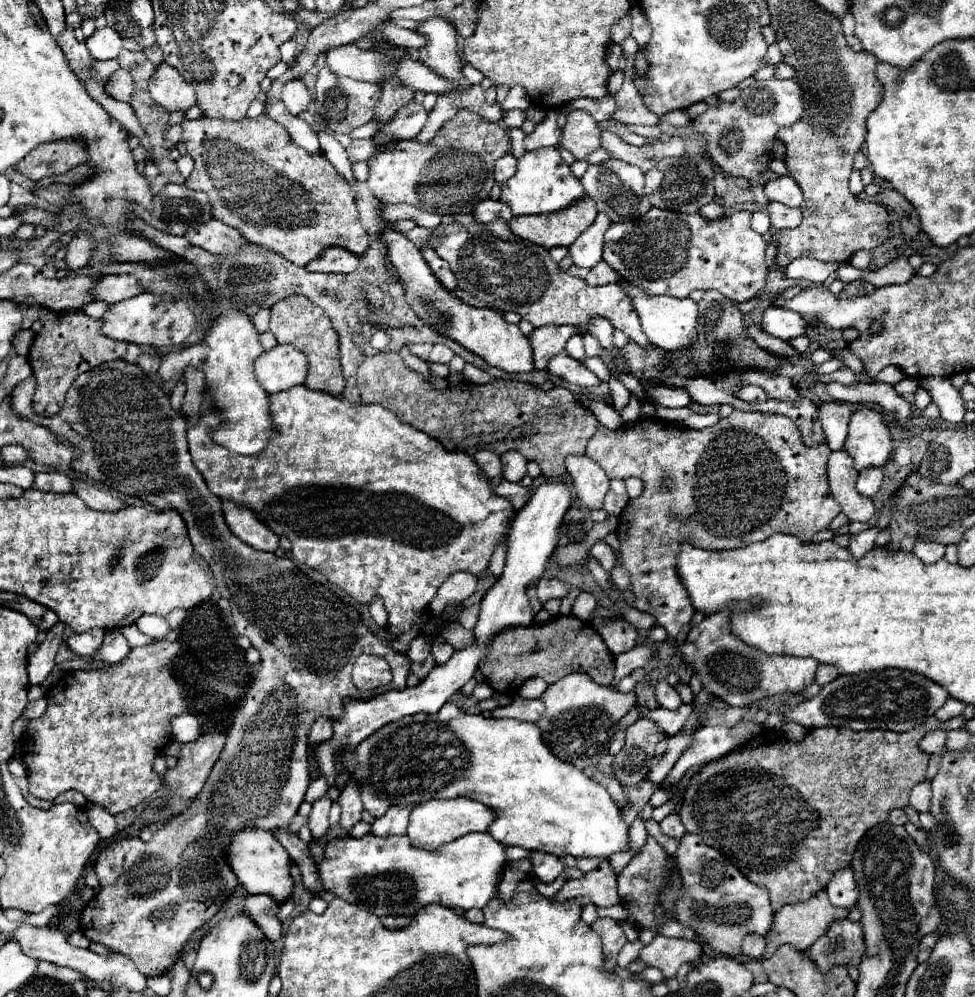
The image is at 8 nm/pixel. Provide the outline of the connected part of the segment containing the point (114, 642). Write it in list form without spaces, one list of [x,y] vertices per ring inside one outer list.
[[[113,630],[105,634],[103,646],[93,654],[93,660],[105,662],[105,664],[117,664],[127,656],[127,652],[129,652],[129,644],[125,636],[119,630]]]

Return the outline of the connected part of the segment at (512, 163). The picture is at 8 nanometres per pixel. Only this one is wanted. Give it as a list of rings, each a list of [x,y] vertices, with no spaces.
[[[505,154],[503,158],[499,158],[495,162],[495,170],[493,170],[495,172],[495,180],[497,182],[505,182],[515,174],[515,170],[517,170],[517,160],[511,154]]]

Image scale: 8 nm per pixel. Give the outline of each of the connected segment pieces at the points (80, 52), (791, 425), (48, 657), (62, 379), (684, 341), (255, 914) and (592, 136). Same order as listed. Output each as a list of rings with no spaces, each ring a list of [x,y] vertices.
[[[67,26],[67,28],[63,30],[63,34],[59,34],[57,44],[59,44],[61,50],[65,52],[65,56],[67,56],[67,60],[69,60],[69,66],[73,68],[73,72],[77,74],[77,78],[79,78],[81,82],[85,82],[85,80],[89,78],[87,68],[93,64],[93,58],[91,58],[91,54],[89,54],[87,46],[85,46],[83,42],[77,42],[77,40],[75,40],[75,34],[73,34],[71,26]]]
[[[733,410],[731,416],[703,430],[675,426],[659,418],[639,418],[637,422],[625,424],[617,430],[599,426],[587,442],[587,456],[591,456],[609,478],[635,476],[643,480],[641,496],[629,500],[619,516],[617,536],[621,542],[623,566],[631,574],[635,608],[655,616],[655,624],[667,630],[667,640],[655,652],[659,662],[669,662],[673,658],[675,636],[685,624],[689,624],[695,612],[687,590],[681,586],[675,572],[675,554],[679,552],[679,544],[689,542],[705,550],[741,548],[761,542],[775,532],[793,534],[799,540],[809,542],[813,534],[825,530],[841,512],[841,506],[831,496],[827,484],[829,454],[831,450],[827,444],[805,446],[799,426],[781,414]]]
[[[37,650],[35,654],[29,656],[29,682],[31,684],[41,684],[49,672],[53,670],[55,654],[45,654],[43,650]]]
[[[47,308],[39,310],[39,320],[43,324],[43,330],[35,336],[35,342],[29,350],[29,364],[33,368],[33,374],[37,378],[37,392],[33,396],[33,410],[43,416],[55,416],[59,408],[63,406],[65,392],[71,386],[71,382],[109,360],[119,360],[127,352],[127,342],[111,340],[101,334],[101,320],[89,318],[81,310],[63,310],[63,312],[51,312]]]
[[[623,282],[627,292],[633,296],[633,306],[641,318],[643,332],[651,340],[653,346],[663,348],[665,352],[675,352],[675,350],[687,350],[691,342],[697,336],[697,326],[699,326],[699,312],[697,304],[691,298],[669,298],[669,296],[649,296],[643,290],[635,288],[633,284]]]
[[[255,894],[245,898],[245,912],[259,924],[269,940],[277,940],[281,936],[279,902],[275,902],[271,896]]]
[[[571,110],[567,122],[561,128],[561,148],[569,150],[577,160],[585,158],[589,152],[597,150],[600,144],[601,130],[597,128],[595,118],[585,110]]]

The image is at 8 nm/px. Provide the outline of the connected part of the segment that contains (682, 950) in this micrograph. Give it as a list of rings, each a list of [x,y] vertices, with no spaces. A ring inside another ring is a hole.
[[[657,934],[651,944],[643,946],[639,958],[647,966],[659,968],[663,972],[663,976],[669,980],[669,978],[675,978],[681,964],[693,962],[695,958],[701,956],[701,952],[703,952],[703,948],[699,942],[667,938],[667,936]]]

